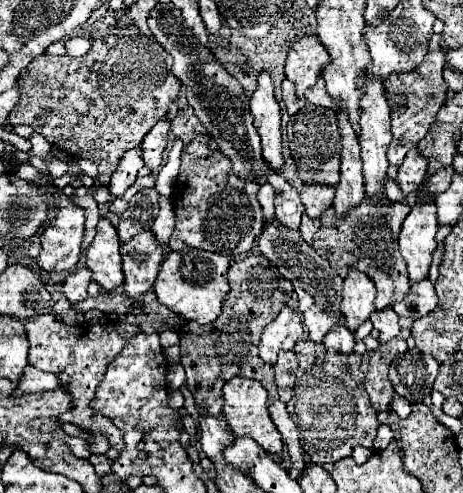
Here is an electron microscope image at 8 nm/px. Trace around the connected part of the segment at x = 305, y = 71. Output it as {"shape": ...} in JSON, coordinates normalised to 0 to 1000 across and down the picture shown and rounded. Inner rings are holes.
{"shape":[[[652,73],[631,89],[618,122],[618,158],[639,170],[639,195],[652,207],[665,211],[657,187],[683,170],[704,130],[713,130],[713,110],[687,73]]]}

